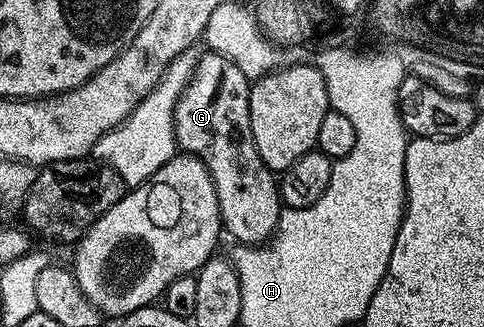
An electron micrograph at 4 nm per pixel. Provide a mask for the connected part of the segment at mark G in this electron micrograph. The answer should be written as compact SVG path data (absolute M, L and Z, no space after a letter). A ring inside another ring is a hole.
M206 51L199 56L194 74L184 87L174 112L174 137L183 154L198 157L210 172L216 187L216 199L220 203L222 227L231 233L239 245L261 245L273 237L284 208L280 196L280 185L275 174L260 159L256 143L252 139L250 126L250 86L252 81L245 77L240 67L229 62L224 55Z

